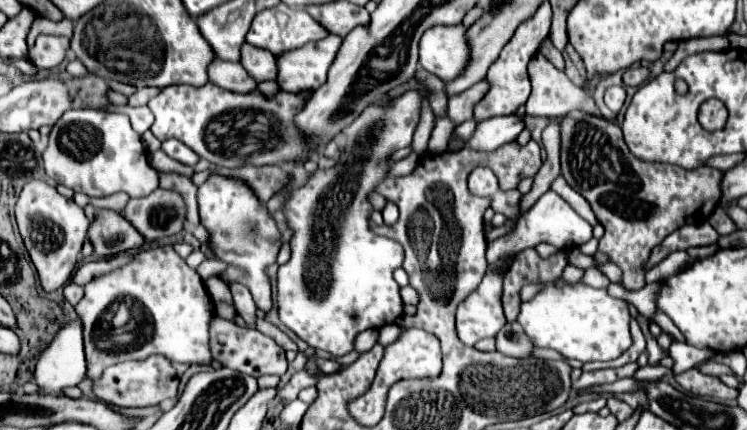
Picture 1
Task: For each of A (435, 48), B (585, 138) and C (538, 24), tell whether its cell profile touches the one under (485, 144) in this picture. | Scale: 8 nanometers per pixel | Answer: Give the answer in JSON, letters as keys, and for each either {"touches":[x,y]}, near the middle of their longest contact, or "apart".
{"A":"apart","B":"apart","C":{"touches":[496,116]}}

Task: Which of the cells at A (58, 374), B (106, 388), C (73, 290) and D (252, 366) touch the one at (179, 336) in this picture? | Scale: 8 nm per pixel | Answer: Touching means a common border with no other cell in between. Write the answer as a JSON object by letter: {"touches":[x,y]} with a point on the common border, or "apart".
{"A":{"touches":[83,346]},"B":{"touches":[136,360]},"C":{"touches":[82,296]},"D":{"touches":[208,338]}}

